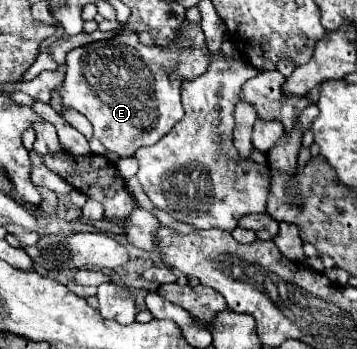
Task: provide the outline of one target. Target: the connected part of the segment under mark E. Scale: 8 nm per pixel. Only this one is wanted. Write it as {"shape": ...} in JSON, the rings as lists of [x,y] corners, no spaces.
{"shape":[[[120,31],[108,41],[96,41],[78,49],[72,49],[66,55],[66,77],[58,87],[62,101],[88,117],[94,127],[94,137],[106,147],[106,151],[116,157],[132,157],[138,147],[154,145],[162,139],[178,119],[182,119],[184,109],[180,101],[180,81],[172,75],[176,67],[176,55],[164,53],[160,47],[144,47],[138,41],[138,35],[132,31]]]}

